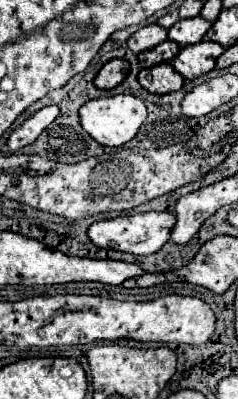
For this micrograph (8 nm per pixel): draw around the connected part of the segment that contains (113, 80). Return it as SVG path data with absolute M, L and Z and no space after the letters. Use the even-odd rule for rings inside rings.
M115 58L115 60L109 60L97 74L95 78L95 86L101 88L101 90L109 90L109 88L115 88L119 86L129 74L129 62L127 60L121 60L121 58Z

